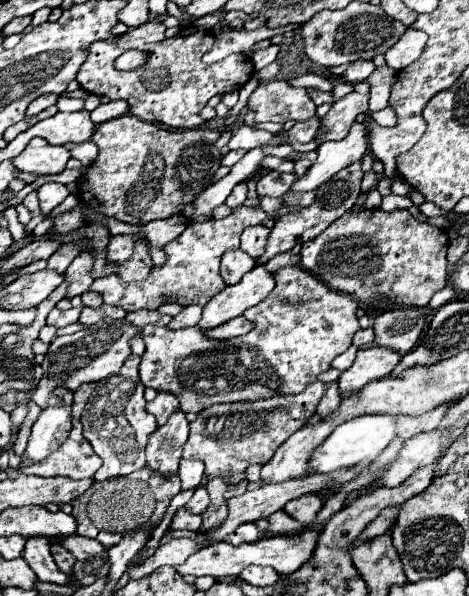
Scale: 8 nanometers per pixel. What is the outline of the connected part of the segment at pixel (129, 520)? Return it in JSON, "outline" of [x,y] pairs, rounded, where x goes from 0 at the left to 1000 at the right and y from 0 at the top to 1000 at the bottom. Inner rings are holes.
{"outline":[[[313,780],[228,814],[215,814],[203,807],[168,837],[151,844],[156,867],[164,874],[164,894],[207,904],[224,921],[237,921],[241,914],[249,914],[267,898],[288,898],[296,891],[313,891],[313,901],[322,901],[326,884],[343,878],[343,871],[356,861],[360,841],[382,824],[386,824],[382,797],[356,800],[318,787]]]}

